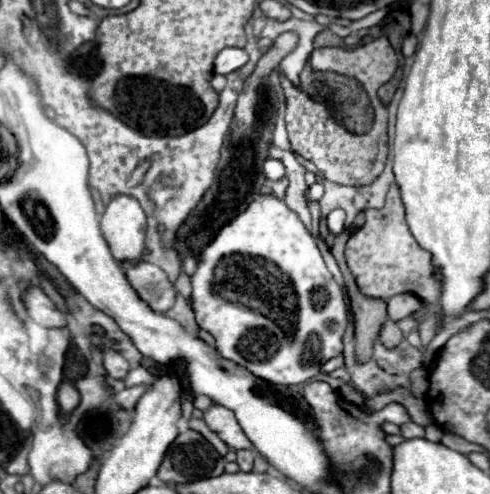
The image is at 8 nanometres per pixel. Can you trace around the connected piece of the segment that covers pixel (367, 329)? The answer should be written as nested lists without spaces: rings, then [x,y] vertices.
[[[341,268],[341,272],[343,272],[345,284],[349,288],[351,306],[353,306],[353,314],[355,314],[355,340],[357,340],[355,354],[357,354],[359,362],[367,362],[373,354],[373,344],[379,336],[379,330],[381,330],[383,322],[387,320],[387,300],[365,296],[357,288],[351,270]]]

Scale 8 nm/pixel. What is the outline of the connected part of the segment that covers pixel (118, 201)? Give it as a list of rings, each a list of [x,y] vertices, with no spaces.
[[[117,194],[101,216],[101,232],[115,260],[137,262],[145,250],[145,212],[127,194]]]

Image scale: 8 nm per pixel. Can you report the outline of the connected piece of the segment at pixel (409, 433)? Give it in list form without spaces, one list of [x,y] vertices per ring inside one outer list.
[[[407,422],[407,424],[401,426],[401,434],[405,438],[423,438],[425,436],[425,430],[423,430],[423,426],[419,426],[415,422]]]

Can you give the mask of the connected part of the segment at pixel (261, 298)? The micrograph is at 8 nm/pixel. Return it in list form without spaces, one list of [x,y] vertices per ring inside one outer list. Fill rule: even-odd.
[[[257,196],[243,214],[219,230],[217,238],[203,248],[191,284],[197,324],[215,336],[219,354],[269,384],[305,384],[319,374],[329,358],[343,352],[343,334],[347,328],[343,292],[325,266],[317,238],[275,196]]]

